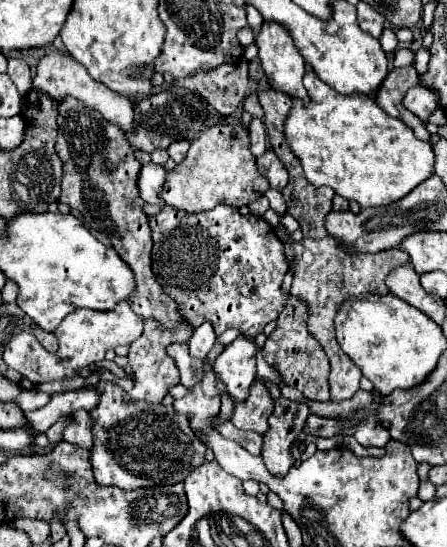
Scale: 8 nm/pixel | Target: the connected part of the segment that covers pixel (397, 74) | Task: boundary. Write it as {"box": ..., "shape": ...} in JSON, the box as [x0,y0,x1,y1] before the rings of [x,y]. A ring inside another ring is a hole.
{"box":[377,66,431,140],"shape":[[[405,66],[405,68],[395,68],[387,74],[385,82],[383,82],[383,88],[379,90],[377,94],[377,104],[389,114],[389,116],[395,116],[403,122],[407,122],[407,126],[411,126],[413,134],[419,138],[419,140],[429,140],[431,134],[427,132],[425,124],[415,116],[411,114],[409,110],[405,110],[405,106],[401,104],[405,92],[413,86],[419,84],[419,74],[415,72],[413,66]]]}

